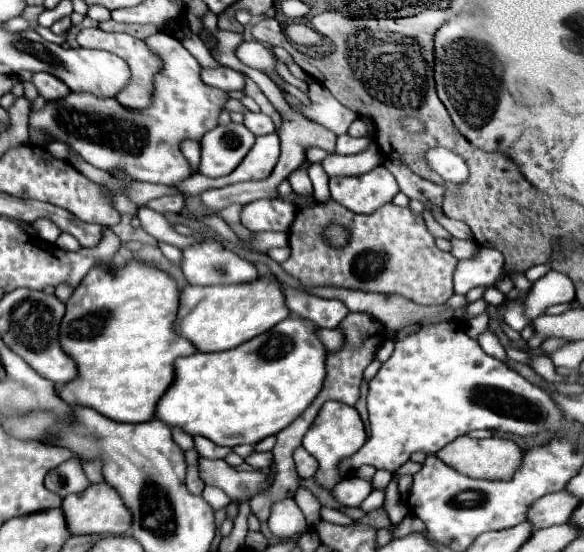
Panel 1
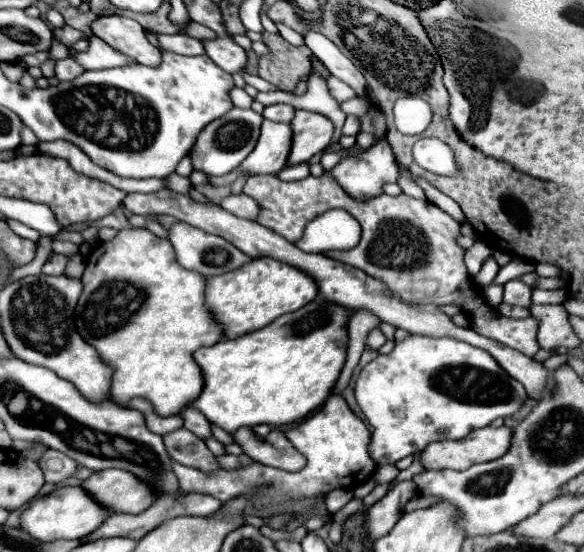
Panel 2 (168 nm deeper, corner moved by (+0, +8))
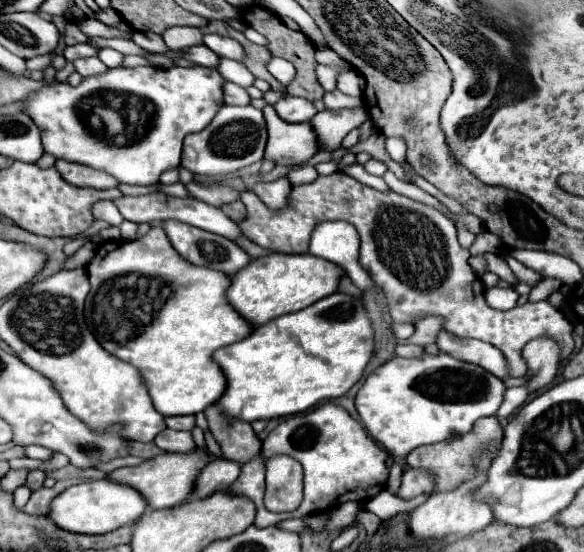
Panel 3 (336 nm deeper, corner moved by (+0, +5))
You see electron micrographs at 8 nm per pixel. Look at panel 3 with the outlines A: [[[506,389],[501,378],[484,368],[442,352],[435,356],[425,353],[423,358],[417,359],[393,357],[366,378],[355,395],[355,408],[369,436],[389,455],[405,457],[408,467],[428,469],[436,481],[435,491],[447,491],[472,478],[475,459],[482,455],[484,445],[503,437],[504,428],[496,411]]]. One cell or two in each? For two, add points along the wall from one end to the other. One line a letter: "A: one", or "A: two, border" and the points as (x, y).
A: two, border (495, 415), (480, 417), (466, 432), (457, 433), (436, 443), (414, 447), (404, 456)

